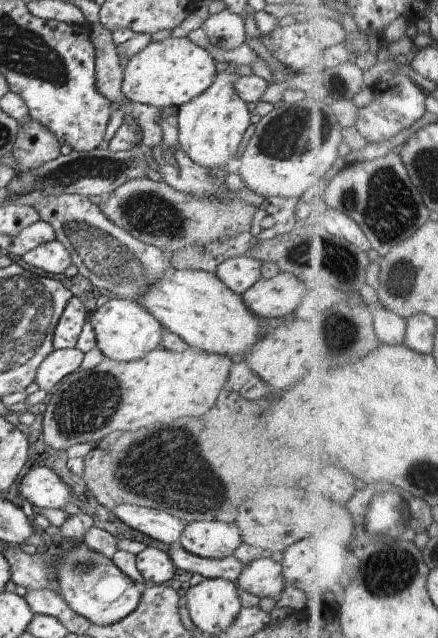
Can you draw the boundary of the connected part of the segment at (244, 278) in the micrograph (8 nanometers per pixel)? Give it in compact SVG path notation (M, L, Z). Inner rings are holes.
M244 254L221 262L215 274L231 292L242 295L261 278L262 265L257 259Z

